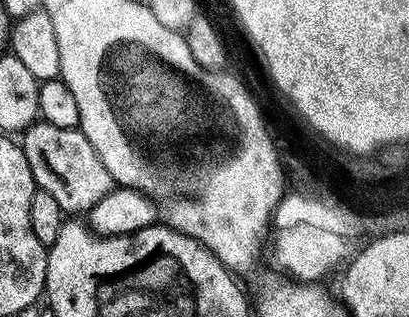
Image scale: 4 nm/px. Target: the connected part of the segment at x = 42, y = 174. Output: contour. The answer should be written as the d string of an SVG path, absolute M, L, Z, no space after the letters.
M40 119L23 130L23 137L22 148L30 163L32 178L39 188L54 195L58 207L65 214L80 215L80 212L83 214L91 211L106 194L112 192L114 182L110 171L104 166L102 159L98 159L94 147L90 147L90 139L86 139L79 127L54 127L48 121Z

